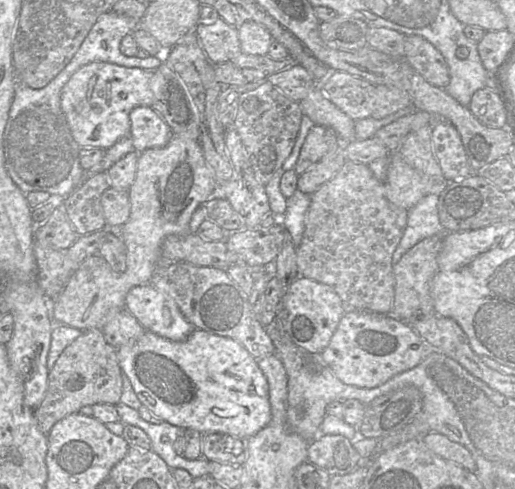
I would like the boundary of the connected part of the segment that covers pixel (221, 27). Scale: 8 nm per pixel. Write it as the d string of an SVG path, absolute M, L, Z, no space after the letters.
M221 18L208 24L198 24L194 31L205 55L213 64L229 62L242 53L238 29Z

